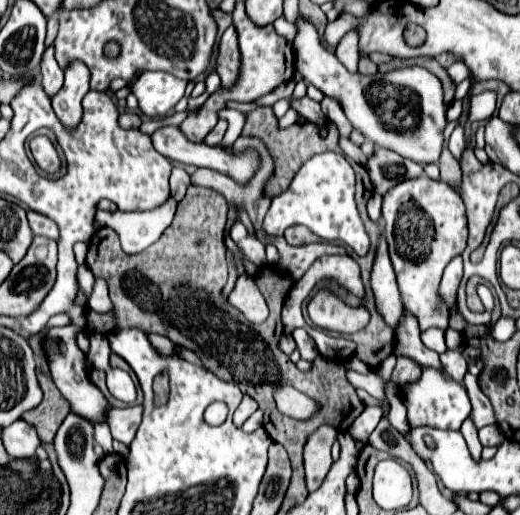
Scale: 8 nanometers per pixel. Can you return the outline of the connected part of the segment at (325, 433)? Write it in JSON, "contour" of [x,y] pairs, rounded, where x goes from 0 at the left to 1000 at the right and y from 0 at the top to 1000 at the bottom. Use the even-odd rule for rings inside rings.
{"contour":[[[637,825],[610,829],[587,856],[583,903],[587,903],[587,926],[594,938],[594,953],[610,953],[610,946],[617,946],[637,907],[640,856],[644,856],[644,829]]]}

